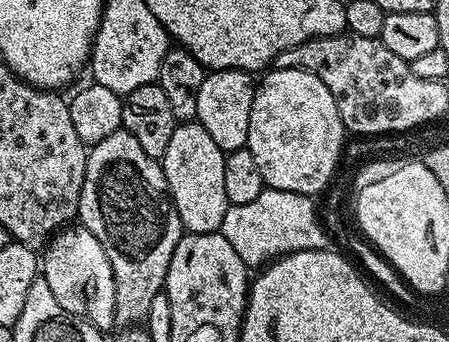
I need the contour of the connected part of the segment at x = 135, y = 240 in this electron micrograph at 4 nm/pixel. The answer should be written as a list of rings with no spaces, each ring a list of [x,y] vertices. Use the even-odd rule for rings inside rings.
[[[121,130],[88,148],[86,178],[82,182],[78,220],[98,238],[109,259],[116,299],[115,323],[120,326],[136,326],[147,321],[154,294],[164,291],[164,279],[168,273],[170,258],[174,254],[174,246],[178,246],[185,226],[178,218],[178,210],[168,192],[161,161],[150,158],[150,154],[146,154],[146,150],[138,146],[134,134]]]

